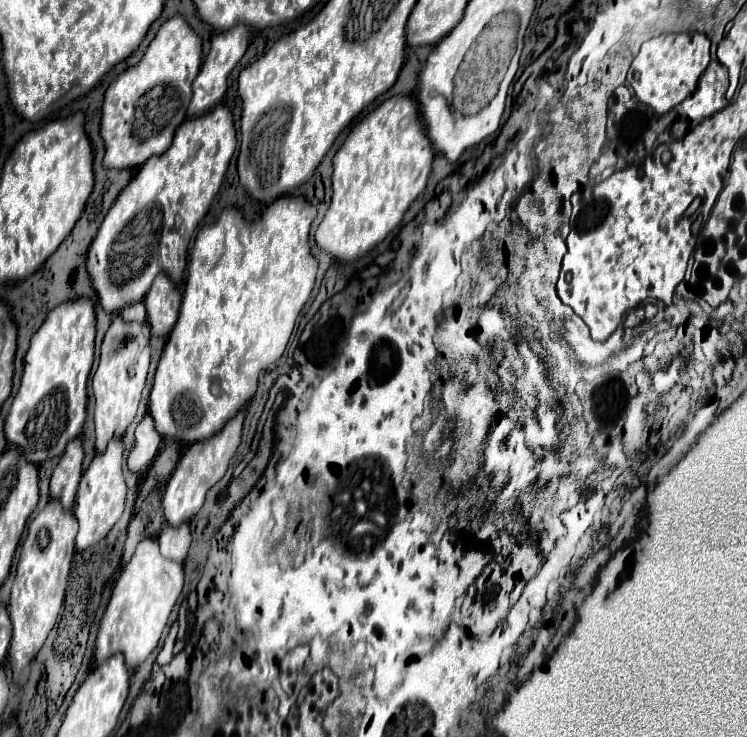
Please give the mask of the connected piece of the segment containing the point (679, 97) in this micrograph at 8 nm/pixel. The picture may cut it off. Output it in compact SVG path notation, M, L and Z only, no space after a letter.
M702 33L658 35L642 45L640 53L636 55L628 71L628 85L634 89L636 97L642 103L650 105L658 115L664 115L696 91L698 79L708 67L708 61L710 41L706 39L706 35Z

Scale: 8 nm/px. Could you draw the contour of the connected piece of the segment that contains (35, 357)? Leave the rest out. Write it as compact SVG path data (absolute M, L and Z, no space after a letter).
M86 297L60 303L32 335L24 359L24 375L18 395L6 417L6 439L18 445L28 461L42 463L64 453L70 439L78 437L86 419L86 379L94 361L96 315Z

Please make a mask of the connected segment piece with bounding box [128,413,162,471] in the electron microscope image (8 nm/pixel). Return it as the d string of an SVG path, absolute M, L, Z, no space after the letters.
M146 413L144 419L136 427L136 447L132 449L128 457L128 469L130 471L146 471L148 465L152 463L154 455L158 453L160 447L160 435L154 427L154 419Z

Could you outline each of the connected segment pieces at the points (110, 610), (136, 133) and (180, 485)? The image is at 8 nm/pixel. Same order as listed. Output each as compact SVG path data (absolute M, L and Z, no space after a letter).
M146 537L136 547L130 563L120 573L110 603L100 621L98 639L96 639L96 663L104 663L114 653L122 653L126 657L128 669L136 669L158 645L162 629L166 627L168 615L180 597L184 587L184 571L180 563L162 559L158 551L158 541L154 537Z
M182 15L170 17L138 65L126 69L104 93L102 129L106 143L104 165L110 169L142 167L152 155L162 155L174 137L174 131L186 117L192 97L192 81L202 65L202 41Z
M238 413L234 419L230 419L224 425L224 429L218 435L190 445L188 451L182 455L182 459L178 461L178 465L176 465L176 469L174 469L168 485L166 485L164 497L162 497L164 517L172 527L190 521L200 511L208 489L214 487L224 477L224 473L228 469L228 463L230 463L232 455L236 453L236 449L240 445L242 423L244 423L244 413Z

